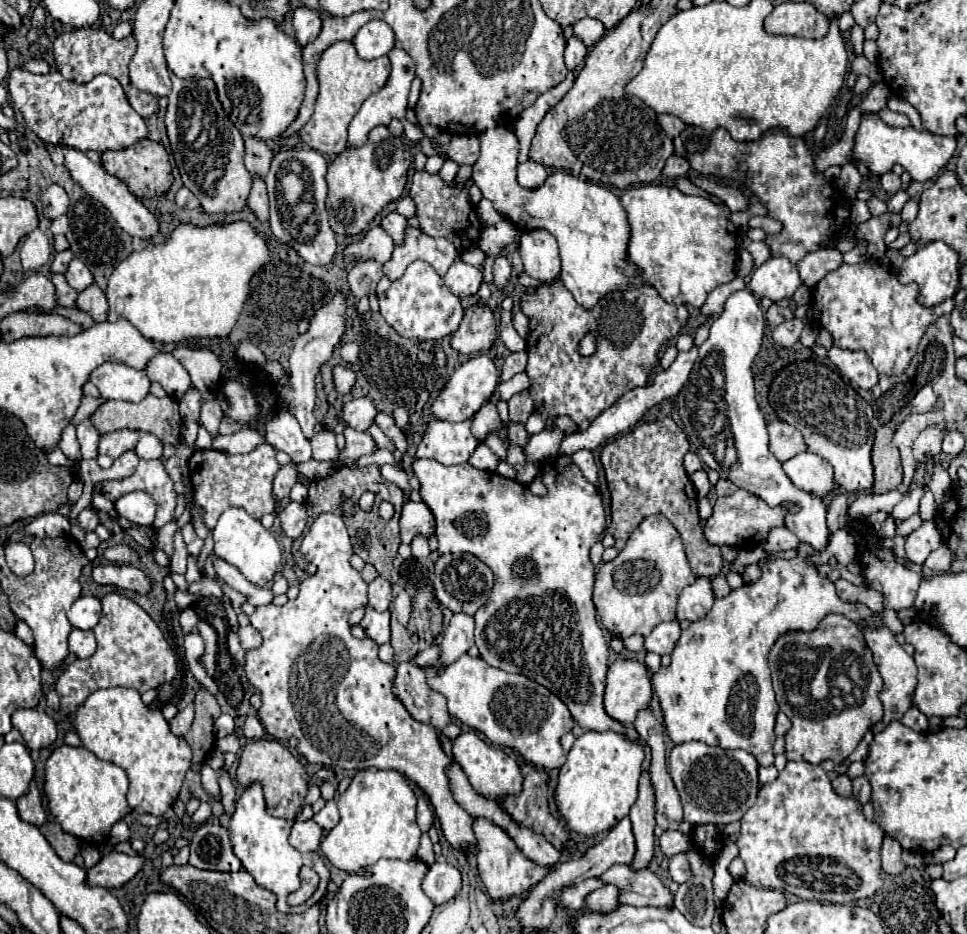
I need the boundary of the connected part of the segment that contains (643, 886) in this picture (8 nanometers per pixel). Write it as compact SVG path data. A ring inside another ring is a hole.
M611 866L601 880L605 884L619 886L619 902L631 906L673 906L673 894L659 878L649 870L635 870L631 866Z

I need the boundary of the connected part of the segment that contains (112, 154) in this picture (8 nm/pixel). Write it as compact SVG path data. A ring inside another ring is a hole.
M143 138L143 140L139 140L137 144L133 144L129 148L107 150L107 152L103 152L101 162L103 162L103 168L109 174L123 180L137 198L163 196L173 184L173 174L171 174L171 164L169 164L167 150L163 148L163 144L153 142L149 138Z

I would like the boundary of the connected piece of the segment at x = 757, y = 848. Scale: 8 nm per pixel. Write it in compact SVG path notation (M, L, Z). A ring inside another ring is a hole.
M787 762L775 782L759 788L757 802L743 814L737 846L747 868L745 880L749 884L785 890L801 900L845 904L867 898L883 886L885 872L881 868L879 850L885 836L885 830L875 820L863 816L863 806L855 796L843 798L833 790L831 780L821 766L809 762Z

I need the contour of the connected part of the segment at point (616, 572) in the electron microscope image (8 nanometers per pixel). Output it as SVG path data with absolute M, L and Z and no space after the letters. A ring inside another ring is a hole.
M657 514L645 518L629 536L625 548L611 562L603 562L595 576L593 602L601 624L619 638L631 634L649 636L661 622L675 620L675 606L681 590L695 582L683 542L671 522Z

